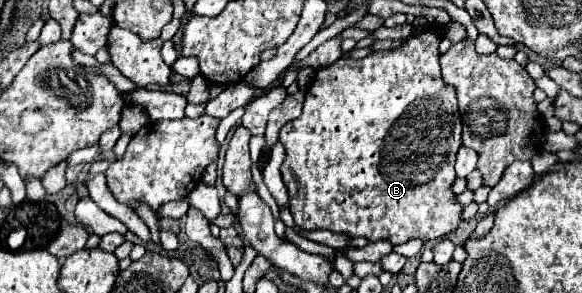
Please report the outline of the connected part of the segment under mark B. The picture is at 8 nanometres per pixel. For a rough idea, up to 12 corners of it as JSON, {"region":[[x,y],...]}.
{"region":[[437,25],[315,73],[283,125],[295,225],[461,223]]}

